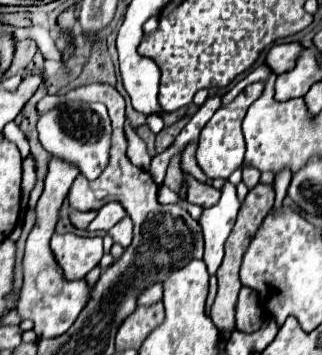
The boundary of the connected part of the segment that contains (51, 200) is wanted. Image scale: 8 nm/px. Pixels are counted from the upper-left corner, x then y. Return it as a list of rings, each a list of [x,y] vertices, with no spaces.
[[[56,158],[50,160],[48,176],[44,182],[44,192],[36,206],[36,224],[26,240],[26,252],[24,252],[24,260],[22,260],[24,282],[22,282],[22,290],[18,294],[16,312],[34,322],[34,332],[38,334],[38,338],[56,338],[56,336],[64,334],[74,324],[76,316],[88,302],[90,288],[86,286],[86,282],[84,280],[66,280],[62,274],[62,268],[56,262],[56,258],[52,256],[52,248],[50,248],[50,238],[54,234],[58,216],[60,216],[60,206],[62,206],[76,176],[78,176],[78,172],[76,172],[76,168],[72,168],[72,164],[64,164],[64,160],[56,160]]]

